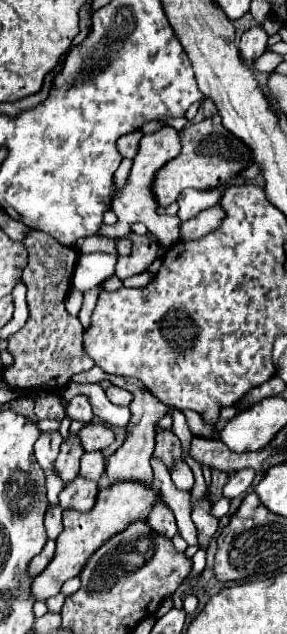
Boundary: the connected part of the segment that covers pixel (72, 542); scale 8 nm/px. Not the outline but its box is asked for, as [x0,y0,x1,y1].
[31,481,159,601]

